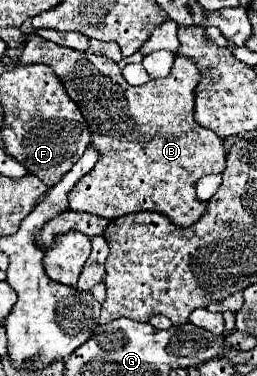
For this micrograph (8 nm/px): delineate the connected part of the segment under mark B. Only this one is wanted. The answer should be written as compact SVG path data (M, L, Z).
M24 35L24 49L18 61L46 63L52 67L52 71L62 81L68 97L80 107L90 127L90 145L98 149L98 161L94 169L86 173L68 193L72 211L88 211L106 219L116 219L136 211L160 211L166 213L176 225L192 225L192 221L198 221L198 217L204 213L204 203L196 199L194 185L204 175L222 173L226 167L226 155L222 139L194 119L194 101L196 87L200 83L200 71L192 57L176 55L174 67L168 77L148 81L140 87L126 83L118 63L102 55L56 45L38 35Z

